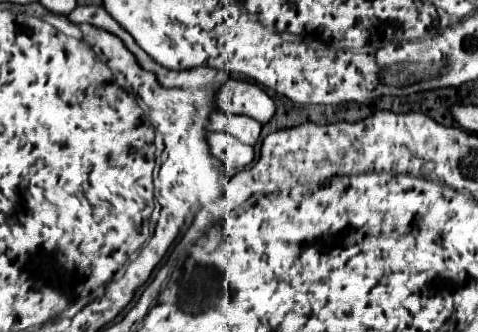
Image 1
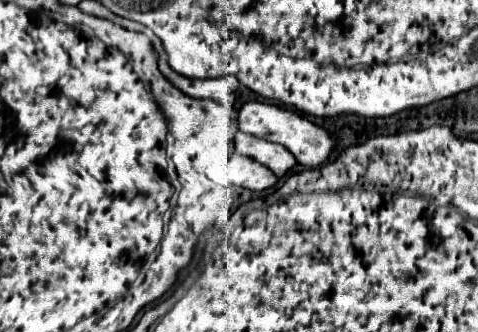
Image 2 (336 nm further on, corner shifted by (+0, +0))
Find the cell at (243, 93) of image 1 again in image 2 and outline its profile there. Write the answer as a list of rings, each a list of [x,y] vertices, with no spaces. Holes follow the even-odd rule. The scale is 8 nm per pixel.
[[[247,102],[241,106],[239,130],[245,134],[251,134],[251,136],[259,136],[269,142],[283,144],[297,158],[297,162],[303,164],[305,168],[317,168],[319,164],[323,164],[337,144],[337,140],[325,128],[313,124],[311,120],[301,118],[299,114],[279,108],[275,104],[261,104],[261,102]]]

